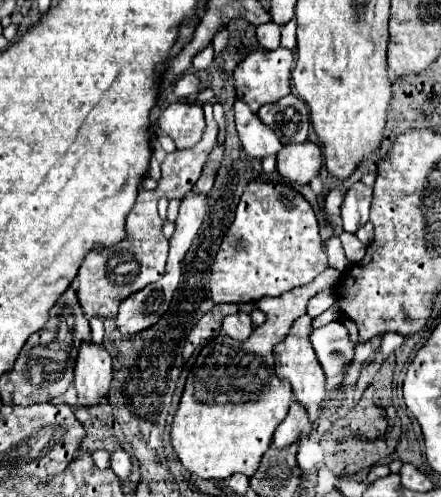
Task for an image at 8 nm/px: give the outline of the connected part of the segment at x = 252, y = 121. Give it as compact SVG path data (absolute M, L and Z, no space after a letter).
M235 100L233 110L235 110L235 124L241 144L249 156L265 158L269 154L277 154L283 148L277 134L273 134L273 130L269 130L257 118L257 114L251 112L249 106L245 106L245 102Z

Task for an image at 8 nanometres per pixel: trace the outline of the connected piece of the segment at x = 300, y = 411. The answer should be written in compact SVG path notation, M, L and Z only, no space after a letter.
M293 402L291 408L289 408L287 418L275 430L273 446L275 448L285 448L285 446L293 444L301 434L309 432L309 428L311 428L311 420L307 416L307 410L303 406L297 406L297 402Z

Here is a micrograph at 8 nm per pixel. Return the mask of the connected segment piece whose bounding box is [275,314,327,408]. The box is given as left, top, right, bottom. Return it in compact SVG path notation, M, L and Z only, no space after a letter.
M301 316L295 320L295 324L291 326L291 332L289 336L275 346L275 372L281 380L289 380L291 386L293 386L293 394L295 394L295 400L299 404L303 404L305 408L311 408L311 406L319 406L323 400L325 400L325 394L327 394L327 388L325 388L325 374L321 370L321 364L317 362L317 356L313 354L313 346L309 342L309 334L311 334L311 322L313 318L311 316Z

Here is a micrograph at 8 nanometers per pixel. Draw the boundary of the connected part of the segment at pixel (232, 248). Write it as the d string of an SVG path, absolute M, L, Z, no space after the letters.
M253 180L245 186L235 220L211 266L209 292L215 304L255 304L263 296L281 296L311 282L325 268L327 254L313 206L291 186Z

